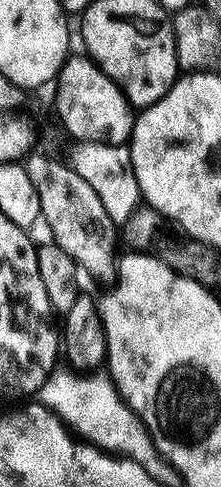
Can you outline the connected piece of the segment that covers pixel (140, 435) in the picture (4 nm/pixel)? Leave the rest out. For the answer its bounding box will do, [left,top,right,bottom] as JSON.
[43,367,155,466]

